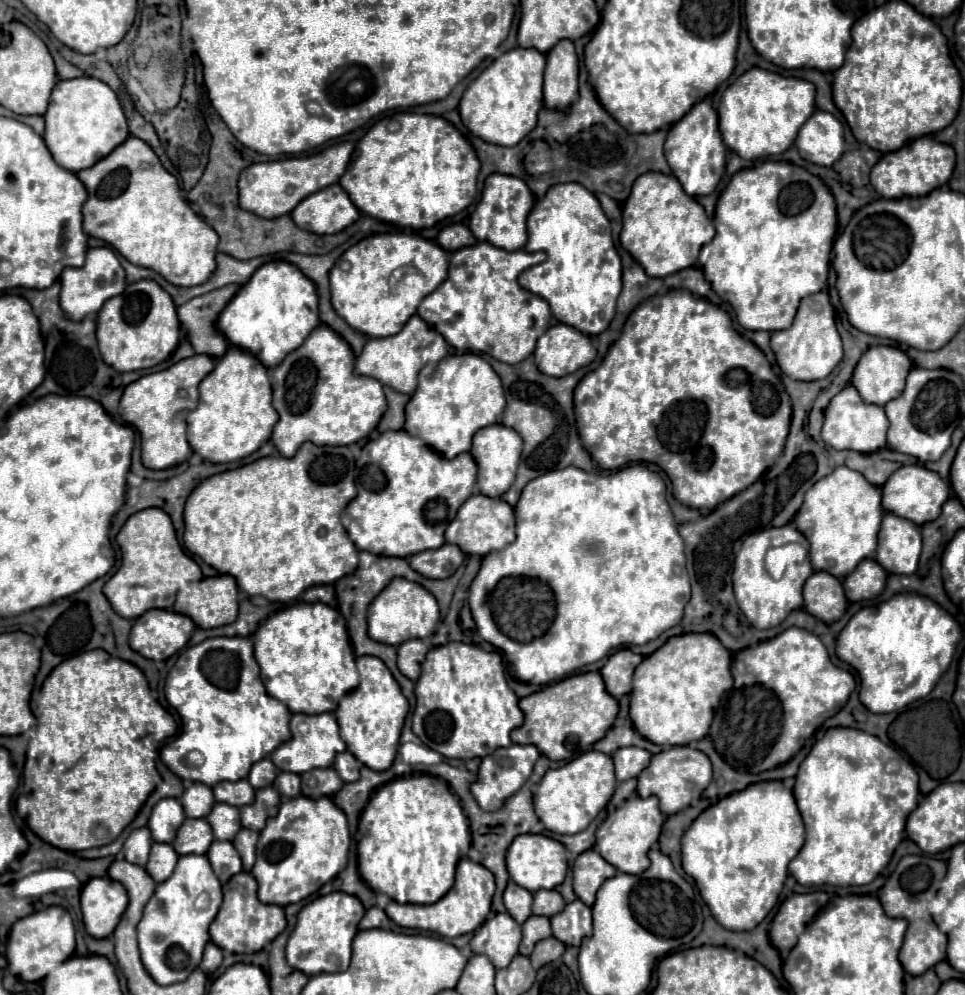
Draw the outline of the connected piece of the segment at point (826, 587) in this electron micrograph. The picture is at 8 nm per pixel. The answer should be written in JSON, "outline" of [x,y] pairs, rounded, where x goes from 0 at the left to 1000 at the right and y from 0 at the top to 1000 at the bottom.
{"outline":[[[846,573],[833,587],[833,611],[837,617],[860,627],[866,625],[879,609],[873,585],[860,575]]]}

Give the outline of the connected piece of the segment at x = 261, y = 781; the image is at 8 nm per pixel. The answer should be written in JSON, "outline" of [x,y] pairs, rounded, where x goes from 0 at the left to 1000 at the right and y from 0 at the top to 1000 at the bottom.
{"outline":[[[272,762],[269,766],[265,766],[257,778],[257,784],[261,788],[261,792],[276,792],[276,790],[282,790],[286,782],[286,772],[282,768],[280,762]]]}

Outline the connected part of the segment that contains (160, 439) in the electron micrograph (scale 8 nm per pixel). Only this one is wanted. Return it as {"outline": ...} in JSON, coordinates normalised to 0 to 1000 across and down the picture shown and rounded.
{"outline":[[[201,356],[197,360],[191,360],[178,366],[172,372],[145,378],[141,384],[128,390],[128,396],[124,402],[124,418],[131,426],[137,426],[145,434],[147,464],[151,470],[170,472],[196,461],[199,450],[193,442],[191,416],[201,410],[201,404],[187,400],[184,392],[189,390],[193,392],[195,388],[205,388],[209,380],[220,374],[220,370],[222,370],[222,362],[218,358]]]}

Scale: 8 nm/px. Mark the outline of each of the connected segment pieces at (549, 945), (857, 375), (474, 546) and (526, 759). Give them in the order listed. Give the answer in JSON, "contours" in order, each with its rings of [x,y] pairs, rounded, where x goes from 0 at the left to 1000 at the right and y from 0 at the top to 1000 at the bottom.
{"contours":[[[[570,941],[570,943],[560,945],[555,949],[553,957],[549,959],[549,967],[558,975],[562,969],[568,969],[570,965],[578,965],[584,959],[584,955],[587,955],[587,951],[580,945],[576,945],[576,943]]],[[[904,348],[893,356],[891,364],[887,366],[883,376],[883,386],[889,390],[893,402],[897,402],[899,406],[916,408],[918,404],[926,402],[926,398],[935,396],[943,370],[945,370],[945,362],[939,358],[937,352],[928,348]]],[[[502,496],[487,498],[475,513],[473,521],[462,531],[462,545],[475,547],[481,557],[504,559],[506,555],[518,553],[524,547],[533,545],[533,541],[535,541],[533,511],[528,507],[524,507],[524,503],[520,503],[520,501],[508,501]]],[[[531,748],[526,752],[514,752],[508,760],[499,762],[495,784],[489,788],[489,798],[495,804],[497,812],[504,812],[504,814],[516,812],[516,808],[520,808],[520,804],[524,804],[524,800],[531,800],[533,796],[537,796],[537,792],[551,778],[551,770],[558,764],[558,760],[560,760],[560,756],[551,748],[545,748],[545,750]]]]}

